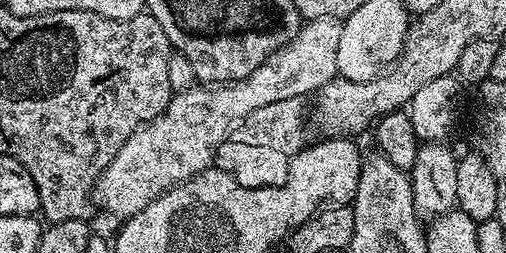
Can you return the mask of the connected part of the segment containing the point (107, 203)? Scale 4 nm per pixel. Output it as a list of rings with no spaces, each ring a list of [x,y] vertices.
[[[322,17],[318,21],[307,20],[299,28],[298,34],[286,45],[281,45],[274,53],[266,58],[266,62],[253,69],[241,81],[218,83],[211,87],[206,83],[198,83],[193,88],[182,92],[175,92],[171,96],[168,107],[154,121],[148,121],[116,151],[116,155],[104,171],[98,174],[98,180],[92,194],[93,200],[98,201],[114,217],[129,219],[135,217],[148,203],[156,200],[161,193],[166,192],[174,185],[181,185],[183,181],[190,180],[196,174],[211,168],[214,153],[222,141],[227,140],[230,124],[241,122],[249,116],[254,109],[274,104],[278,100],[289,97],[305,98],[305,93],[317,94],[334,77],[338,76],[336,51],[340,47],[341,24],[333,17]]]

